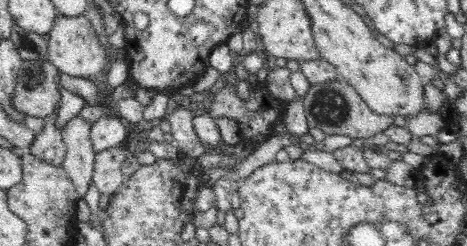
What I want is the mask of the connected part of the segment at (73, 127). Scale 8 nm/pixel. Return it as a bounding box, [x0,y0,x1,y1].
[60,115,96,197]

